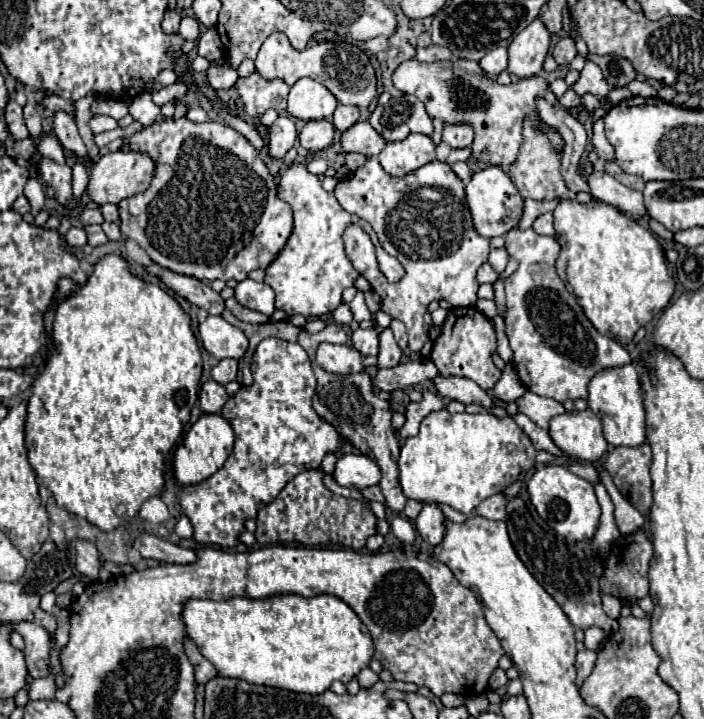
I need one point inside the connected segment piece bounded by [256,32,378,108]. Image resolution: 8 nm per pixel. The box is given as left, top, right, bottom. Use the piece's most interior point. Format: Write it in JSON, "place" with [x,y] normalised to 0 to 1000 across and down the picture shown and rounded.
{"place":[489,96]}

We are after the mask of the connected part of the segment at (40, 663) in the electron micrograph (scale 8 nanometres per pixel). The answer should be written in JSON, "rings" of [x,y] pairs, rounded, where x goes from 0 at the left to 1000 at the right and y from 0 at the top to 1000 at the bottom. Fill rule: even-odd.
{"rings":[[[48,865],[9,868],[14,876],[31,882],[37,901],[34,915],[45,943],[65,943],[71,937],[71,879]]]}

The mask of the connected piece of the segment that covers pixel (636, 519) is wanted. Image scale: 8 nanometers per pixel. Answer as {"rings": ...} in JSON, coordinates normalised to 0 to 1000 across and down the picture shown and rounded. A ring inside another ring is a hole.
{"rings":[[[847,648],[852,665],[855,665],[855,673],[861,676],[869,698],[872,698],[872,720],[875,720],[875,732],[884,743],[898,743],[903,737],[912,734],[915,729],[915,720],[912,715],[898,707],[898,701],[892,701],[892,695],[886,695],[886,690],[878,684],[878,679],[869,673],[869,665],[864,662],[864,656],[855,651],[855,648]]]}

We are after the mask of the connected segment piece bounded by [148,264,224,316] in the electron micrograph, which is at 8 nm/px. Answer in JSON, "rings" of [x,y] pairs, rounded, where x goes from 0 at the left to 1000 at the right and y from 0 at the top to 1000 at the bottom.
{"rings":[[[213,367],[210,378],[227,384],[233,389],[233,395],[244,403],[250,403],[256,412],[261,412],[270,423],[281,426],[281,428],[293,428],[298,437],[304,439],[315,439],[318,434],[318,417],[313,409],[307,409],[293,392],[284,392],[278,387],[270,384],[259,384],[259,381],[247,381],[241,376],[227,373],[224,367]]]}

